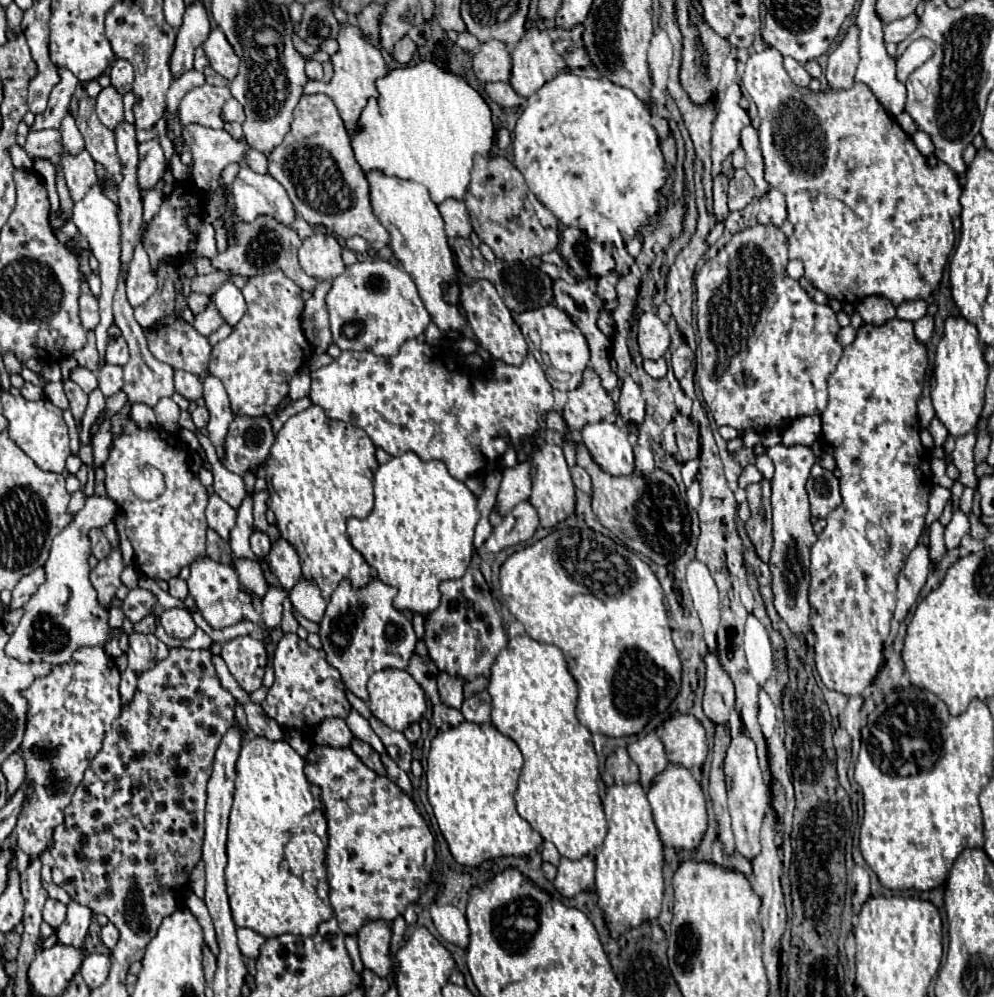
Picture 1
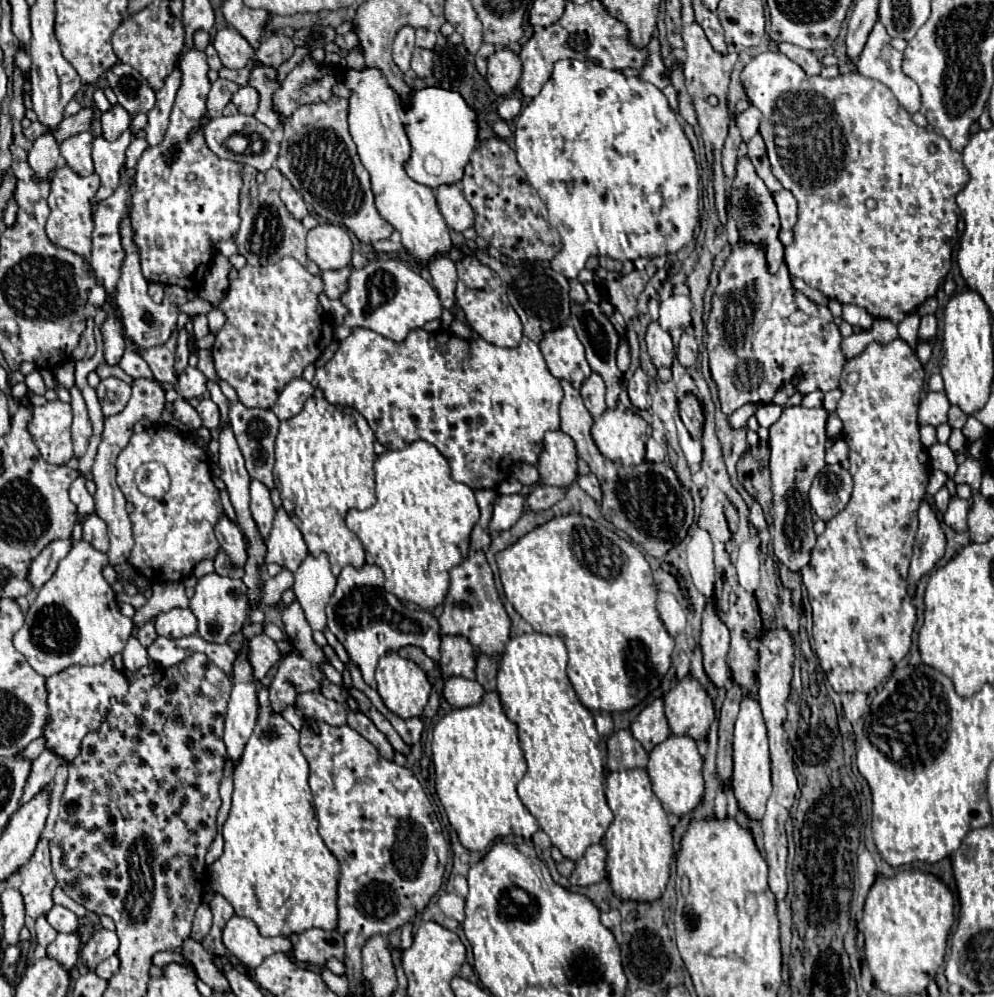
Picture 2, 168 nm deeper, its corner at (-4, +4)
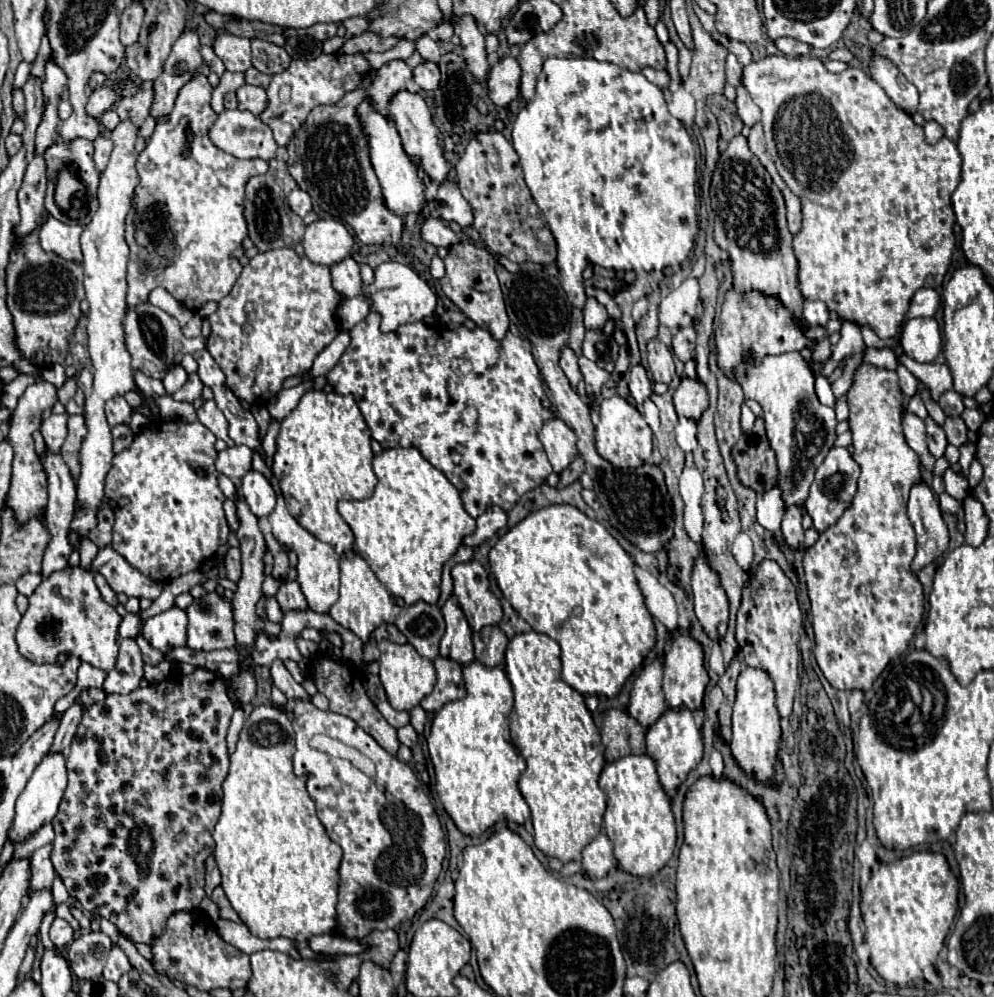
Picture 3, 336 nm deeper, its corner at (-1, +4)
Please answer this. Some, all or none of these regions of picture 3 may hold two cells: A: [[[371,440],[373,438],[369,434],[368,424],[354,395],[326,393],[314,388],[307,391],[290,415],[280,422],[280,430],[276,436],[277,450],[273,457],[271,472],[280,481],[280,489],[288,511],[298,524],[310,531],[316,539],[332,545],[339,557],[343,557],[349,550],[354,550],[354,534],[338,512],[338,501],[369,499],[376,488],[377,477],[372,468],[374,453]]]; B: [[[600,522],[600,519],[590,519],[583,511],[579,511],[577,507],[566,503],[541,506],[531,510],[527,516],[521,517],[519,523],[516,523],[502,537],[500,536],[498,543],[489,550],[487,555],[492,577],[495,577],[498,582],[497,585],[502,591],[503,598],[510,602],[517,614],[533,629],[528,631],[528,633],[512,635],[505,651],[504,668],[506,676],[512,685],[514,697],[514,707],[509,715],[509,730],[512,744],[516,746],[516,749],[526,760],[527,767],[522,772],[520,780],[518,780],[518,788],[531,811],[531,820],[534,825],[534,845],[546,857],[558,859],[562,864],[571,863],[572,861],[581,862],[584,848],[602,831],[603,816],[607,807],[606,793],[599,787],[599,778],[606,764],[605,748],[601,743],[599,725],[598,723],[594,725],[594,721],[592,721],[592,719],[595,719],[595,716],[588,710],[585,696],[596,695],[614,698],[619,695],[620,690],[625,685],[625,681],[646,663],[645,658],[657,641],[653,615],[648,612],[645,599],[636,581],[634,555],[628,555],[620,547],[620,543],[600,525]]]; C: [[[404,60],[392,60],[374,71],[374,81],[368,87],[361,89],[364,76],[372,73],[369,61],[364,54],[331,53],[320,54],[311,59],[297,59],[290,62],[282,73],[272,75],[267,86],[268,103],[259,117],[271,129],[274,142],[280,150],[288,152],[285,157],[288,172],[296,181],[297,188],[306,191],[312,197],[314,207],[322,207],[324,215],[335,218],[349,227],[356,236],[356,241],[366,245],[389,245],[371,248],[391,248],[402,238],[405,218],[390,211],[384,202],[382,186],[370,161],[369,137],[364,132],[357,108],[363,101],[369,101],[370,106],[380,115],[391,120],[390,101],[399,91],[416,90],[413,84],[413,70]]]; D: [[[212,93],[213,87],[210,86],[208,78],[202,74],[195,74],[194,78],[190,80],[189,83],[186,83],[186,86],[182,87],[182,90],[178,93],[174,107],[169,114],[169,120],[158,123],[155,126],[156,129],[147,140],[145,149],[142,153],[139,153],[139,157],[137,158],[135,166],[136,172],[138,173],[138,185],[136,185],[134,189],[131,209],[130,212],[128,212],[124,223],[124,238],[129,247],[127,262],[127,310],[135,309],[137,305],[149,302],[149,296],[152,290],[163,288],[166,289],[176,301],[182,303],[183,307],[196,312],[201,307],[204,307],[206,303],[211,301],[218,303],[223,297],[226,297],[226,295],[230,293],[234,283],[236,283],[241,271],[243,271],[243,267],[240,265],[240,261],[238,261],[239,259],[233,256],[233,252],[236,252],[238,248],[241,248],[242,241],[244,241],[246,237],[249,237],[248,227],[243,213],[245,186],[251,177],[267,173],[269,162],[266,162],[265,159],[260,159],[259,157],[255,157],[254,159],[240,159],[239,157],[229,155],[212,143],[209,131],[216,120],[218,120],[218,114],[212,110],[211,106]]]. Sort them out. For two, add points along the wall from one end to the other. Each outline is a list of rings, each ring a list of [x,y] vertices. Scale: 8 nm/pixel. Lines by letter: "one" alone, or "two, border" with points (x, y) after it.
A: one
B: two, border (532, 630), (547, 634), (559, 646), (560, 676), (584, 696)
C: two, border (359, 88), (350, 90), (333, 104), (320, 104), (316, 106), (293, 133), (285, 149)
D: one

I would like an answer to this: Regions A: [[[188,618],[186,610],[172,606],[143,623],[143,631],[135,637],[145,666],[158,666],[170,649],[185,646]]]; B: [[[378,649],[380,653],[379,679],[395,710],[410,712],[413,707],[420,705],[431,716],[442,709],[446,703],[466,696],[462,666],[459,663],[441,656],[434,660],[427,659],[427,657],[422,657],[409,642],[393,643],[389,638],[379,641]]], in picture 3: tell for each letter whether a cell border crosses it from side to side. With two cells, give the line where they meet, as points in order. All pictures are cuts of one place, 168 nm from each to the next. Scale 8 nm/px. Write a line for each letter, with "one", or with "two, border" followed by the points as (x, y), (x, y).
A: two, border (141, 633), (152, 646), (165, 653)
B: two, border (433, 660), (436, 679), (432, 690), (419, 704)

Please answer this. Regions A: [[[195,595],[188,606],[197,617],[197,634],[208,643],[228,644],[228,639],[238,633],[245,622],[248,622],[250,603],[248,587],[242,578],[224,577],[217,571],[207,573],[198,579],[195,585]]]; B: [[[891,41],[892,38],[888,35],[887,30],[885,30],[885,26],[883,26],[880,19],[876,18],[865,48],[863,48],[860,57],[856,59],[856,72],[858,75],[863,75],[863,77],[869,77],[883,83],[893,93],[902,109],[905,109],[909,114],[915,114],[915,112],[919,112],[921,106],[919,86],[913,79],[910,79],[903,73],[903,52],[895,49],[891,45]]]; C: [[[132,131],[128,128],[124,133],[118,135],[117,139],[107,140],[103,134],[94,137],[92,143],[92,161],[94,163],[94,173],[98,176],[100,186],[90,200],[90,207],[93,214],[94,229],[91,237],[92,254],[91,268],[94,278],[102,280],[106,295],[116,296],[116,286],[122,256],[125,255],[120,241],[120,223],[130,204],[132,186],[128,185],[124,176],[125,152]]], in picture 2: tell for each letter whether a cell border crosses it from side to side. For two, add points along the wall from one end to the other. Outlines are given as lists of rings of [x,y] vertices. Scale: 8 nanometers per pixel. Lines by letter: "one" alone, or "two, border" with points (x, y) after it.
A: one
B: one
C: two, border (123, 168), (119, 172), (119, 182), (116, 188), (93, 214)

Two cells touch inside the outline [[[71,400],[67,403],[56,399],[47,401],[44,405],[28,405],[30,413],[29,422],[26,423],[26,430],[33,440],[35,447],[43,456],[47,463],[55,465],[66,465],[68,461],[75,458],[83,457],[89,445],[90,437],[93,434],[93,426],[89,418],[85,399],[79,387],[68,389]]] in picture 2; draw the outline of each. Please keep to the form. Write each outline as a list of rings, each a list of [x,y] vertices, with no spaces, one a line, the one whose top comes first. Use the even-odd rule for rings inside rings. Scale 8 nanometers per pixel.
[[[71,387],[68,389],[72,408],[72,442],[75,458],[83,457],[89,445],[90,437],[93,434],[93,426],[89,418],[88,410],[85,404],[85,399],[79,387]]]
[[[58,398],[55,401],[47,401],[47,403],[38,407],[30,404],[27,409],[30,413],[30,419],[26,423],[26,430],[43,459],[47,463],[66,465],[74,457],[72,442],[73,414],[70,402],[62,403]]]

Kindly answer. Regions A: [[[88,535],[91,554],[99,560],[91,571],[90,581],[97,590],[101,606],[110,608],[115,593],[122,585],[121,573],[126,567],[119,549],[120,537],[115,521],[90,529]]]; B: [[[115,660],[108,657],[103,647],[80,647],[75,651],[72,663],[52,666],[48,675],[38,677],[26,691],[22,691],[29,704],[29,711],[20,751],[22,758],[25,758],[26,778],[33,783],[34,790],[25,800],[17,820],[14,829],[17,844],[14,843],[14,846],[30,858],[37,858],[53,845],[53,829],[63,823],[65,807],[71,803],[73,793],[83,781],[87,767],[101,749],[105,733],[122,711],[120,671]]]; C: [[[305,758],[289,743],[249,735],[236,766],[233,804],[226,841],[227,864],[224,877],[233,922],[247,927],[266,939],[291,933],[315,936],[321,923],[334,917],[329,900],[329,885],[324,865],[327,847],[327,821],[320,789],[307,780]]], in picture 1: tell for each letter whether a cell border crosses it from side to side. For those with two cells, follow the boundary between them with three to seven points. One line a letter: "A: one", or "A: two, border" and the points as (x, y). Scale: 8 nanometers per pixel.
A: two, border (100, 527), (110, 545), (110, 550), (99, 560)
B: one
C: one

